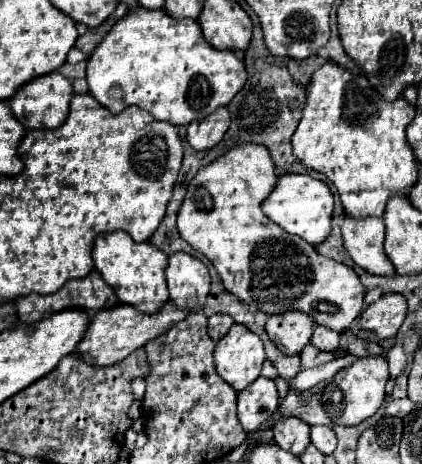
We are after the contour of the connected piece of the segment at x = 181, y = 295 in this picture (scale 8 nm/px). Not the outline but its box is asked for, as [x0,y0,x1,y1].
[166,252,210,312]

